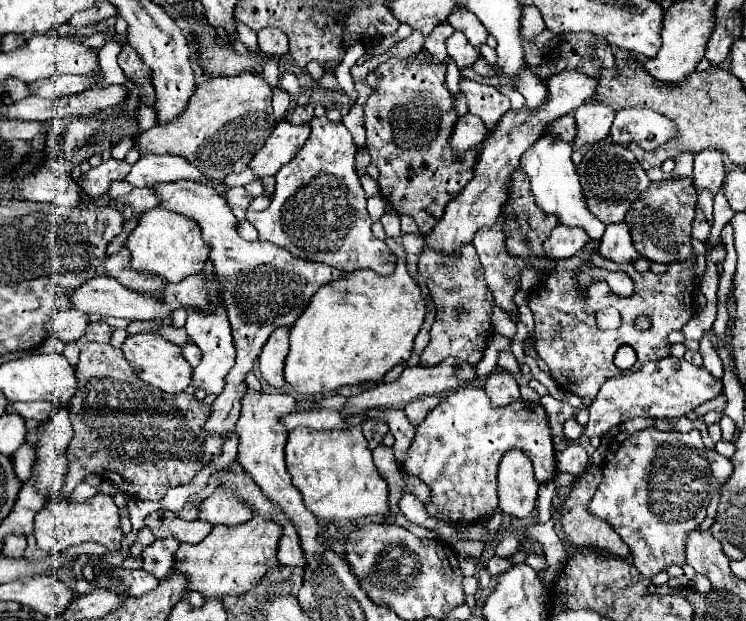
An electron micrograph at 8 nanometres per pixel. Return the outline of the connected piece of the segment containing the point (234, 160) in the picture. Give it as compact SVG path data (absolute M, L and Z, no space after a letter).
M242 72L236 78L214 78L202 82L188 100L188 110L184 110L176 122L168 122L168 126L156 124L142 132L134 140L134 148L140 154L154 152L182 156L192 166L200 168L206 178L220 182L232 172L242 172L274 128L276 120L272 114L270 86L262 76Z

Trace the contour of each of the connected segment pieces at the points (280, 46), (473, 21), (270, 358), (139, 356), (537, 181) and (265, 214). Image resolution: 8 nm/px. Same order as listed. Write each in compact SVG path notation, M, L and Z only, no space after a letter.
M264 28L258 30L258 46L260 52L266 56L282 56L288 52L288 38L282 30Z
M456 8L452 10L452 14L448 16L448 22L452 24L454 30L460 30L466 34L466 38L472 42L472 46L480 46L486 42L488 30L484 28L484 24L466 8Z
M282 326L272 332L268 342L264 344L260 352L260 376L266 380L272 388L282 388L286 384L284 380L284 358L288 354L288 326Z
M142 332L142 334L128 336L126 342L122 344L122 354L128 360L128 364L132 366L132 370L144 382L164 392L172 392L172 394L184 392L192 382L192 366L184 360L180 346L172 346L172 342L168 342L166 338L160 338L160 334L156 332Z
M544 136L536 144L532 144L532 148L528 148L526 154L520 156L520 170L528 176L530 192L534 196L536 206L540 206L540 210L556 216L558 224L582 228L590 236L590 240L600 240L606 226L594 214L588 212L586 198L580 186L580 176L570 156L572 156L572 146L568 142Z
M326 116L312 118L310 128L312 132L304 142L302 150L276 174L276 192L272 196L272 204L262 212L246 210L246 220L258 230L258 240L268 240L272 244L278 244L280 248L288 250L298 258L322 262L346 272L366 268L366 270L374 270L380 276L392 274L396 266L396 254L382 240L376 240L370 230L372 220L366 212L366 194L360 186L354 166L354 154L358 148L352 140L352 134L342 122L340 124L330 122Z

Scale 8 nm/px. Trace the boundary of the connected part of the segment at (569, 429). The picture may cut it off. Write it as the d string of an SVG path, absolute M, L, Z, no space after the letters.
M566 420L566 424L564 424L564 434L566 434L566 438L568 438L570 442L578 442L578 438L582 436L582 432L584 432L584 428L582 428L576 420Z

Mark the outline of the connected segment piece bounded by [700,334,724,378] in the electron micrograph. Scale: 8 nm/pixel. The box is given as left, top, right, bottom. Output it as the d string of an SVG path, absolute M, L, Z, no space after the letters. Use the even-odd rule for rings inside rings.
M704 334L704 338L700 340L700 354L704 358L704 368L714 376L714 378L722 378L724 376L724 368L722 368L722 360L716 354L716 350L712 350L710 338L708 334Z

